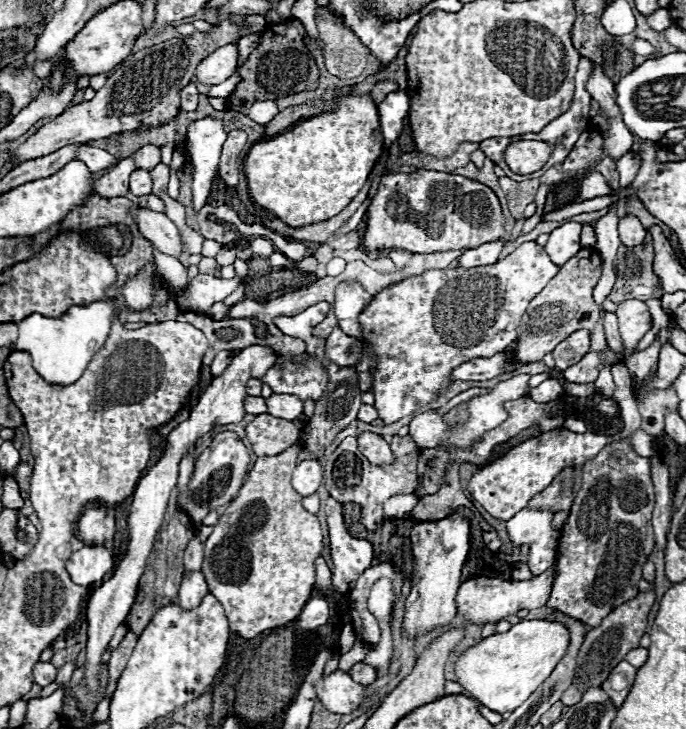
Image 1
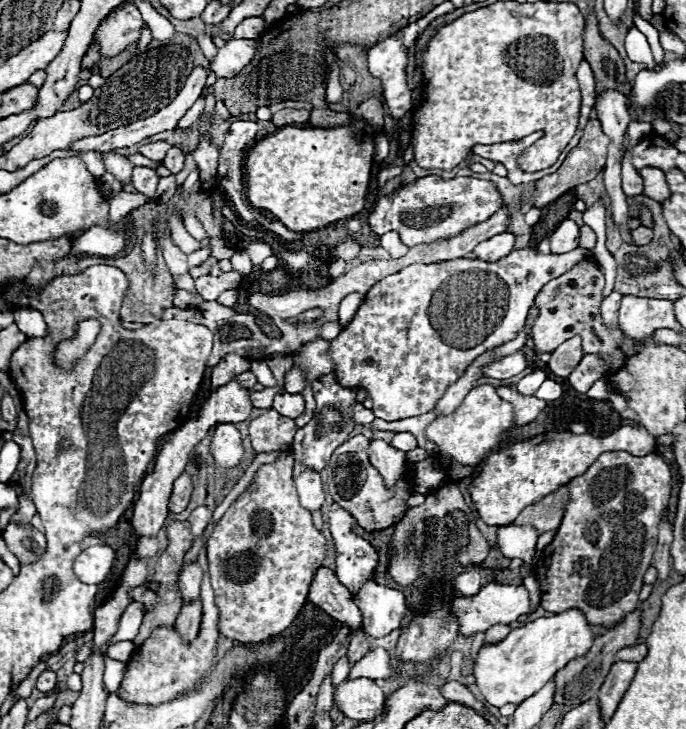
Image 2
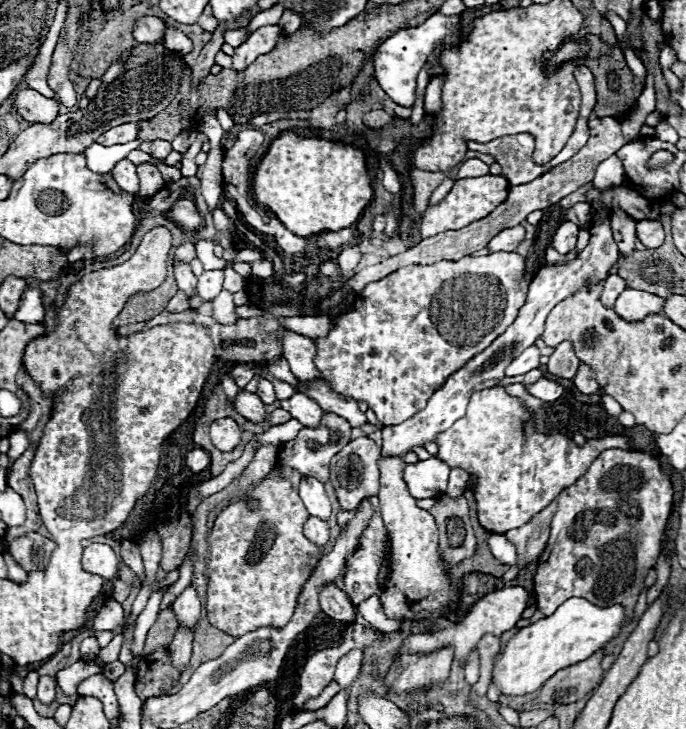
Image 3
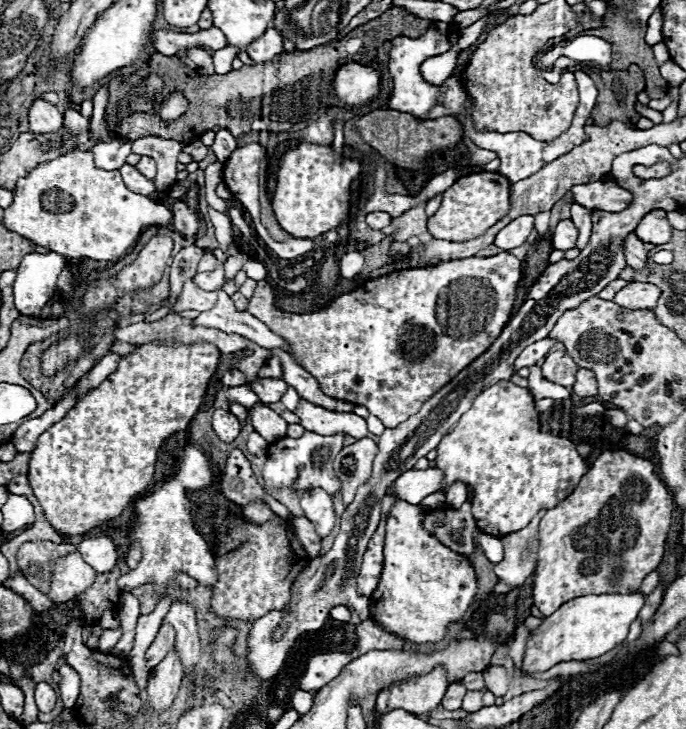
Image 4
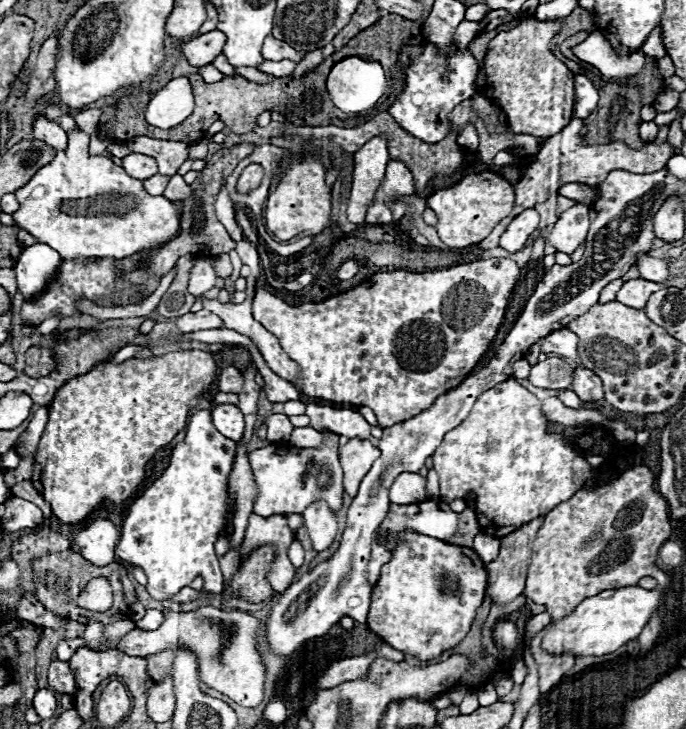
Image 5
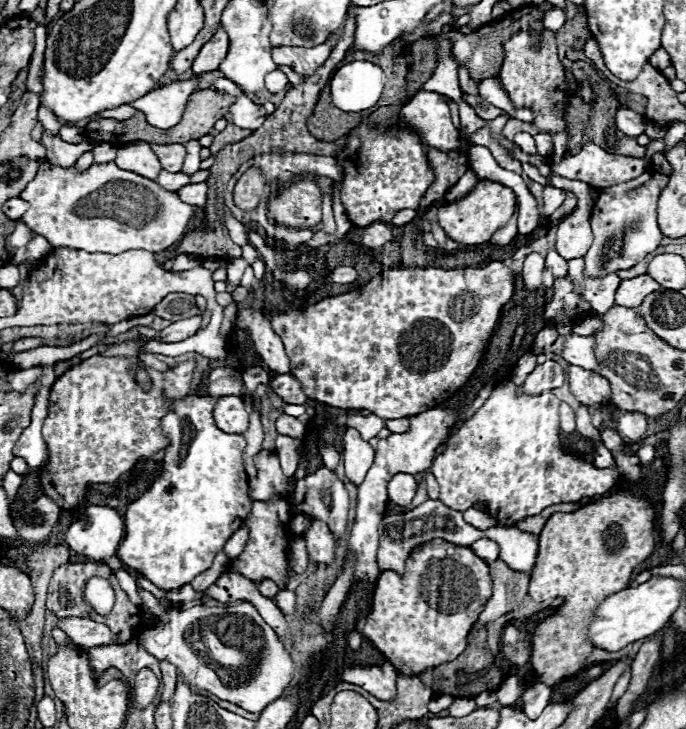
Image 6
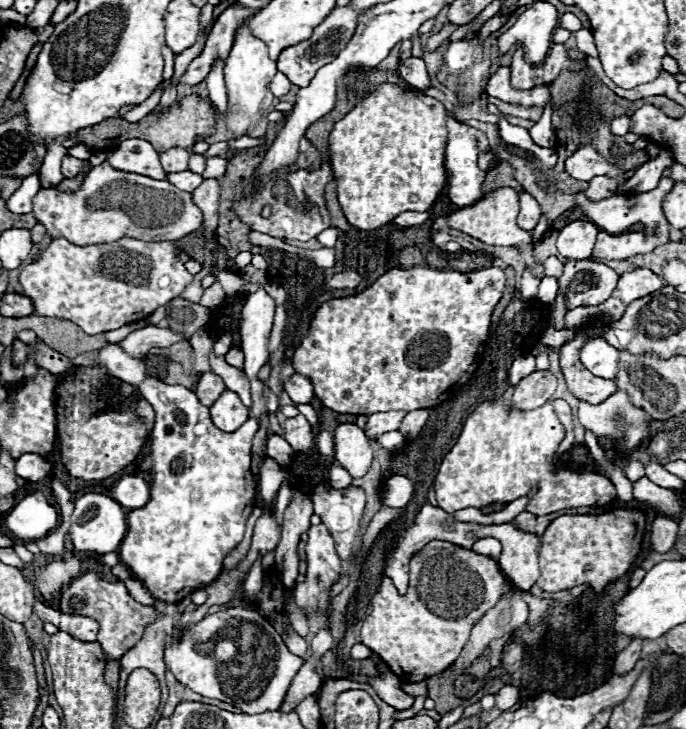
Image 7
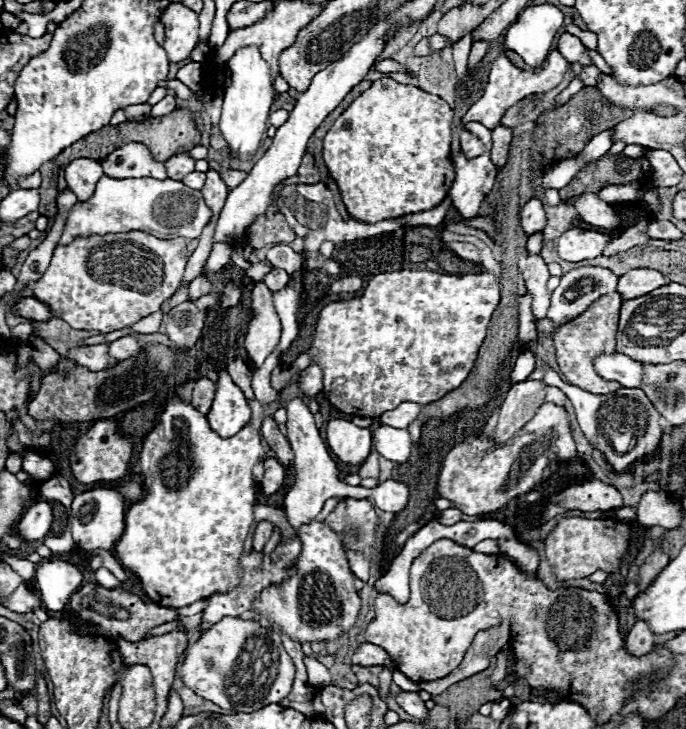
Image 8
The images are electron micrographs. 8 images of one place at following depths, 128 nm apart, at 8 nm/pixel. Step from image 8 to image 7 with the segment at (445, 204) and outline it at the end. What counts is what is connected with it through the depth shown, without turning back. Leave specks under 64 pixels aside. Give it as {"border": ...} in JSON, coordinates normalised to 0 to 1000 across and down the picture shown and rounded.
{"border":[[[586,291],[586,294],[580,294],[580,296],[574,299],[574,305],[577,305],[580,310],[598,313],[598,310],[612,310],[612,307],[618,307],[624,299],[627,299],[624,291]]]}

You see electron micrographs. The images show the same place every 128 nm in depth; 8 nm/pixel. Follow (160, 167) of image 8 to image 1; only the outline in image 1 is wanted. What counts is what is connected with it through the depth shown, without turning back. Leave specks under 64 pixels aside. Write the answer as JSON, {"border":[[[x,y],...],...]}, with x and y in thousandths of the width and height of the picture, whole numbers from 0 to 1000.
{"border":[[[195,233],[190,241],[190,263],[198,269],[213,269],[222,266],[222,244],[213,233]]]}

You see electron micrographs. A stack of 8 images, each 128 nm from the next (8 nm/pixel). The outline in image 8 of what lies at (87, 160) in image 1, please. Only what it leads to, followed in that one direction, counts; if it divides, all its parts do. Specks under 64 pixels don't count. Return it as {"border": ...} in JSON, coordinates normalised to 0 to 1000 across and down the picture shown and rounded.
{"border":[[[280,236],[280,239],[274,239],[265,250],[268,250],[271,255],[283,258],[283,261],[294,261],[297,247],[300,247],[300,239],[297,239],[297,236]]]}

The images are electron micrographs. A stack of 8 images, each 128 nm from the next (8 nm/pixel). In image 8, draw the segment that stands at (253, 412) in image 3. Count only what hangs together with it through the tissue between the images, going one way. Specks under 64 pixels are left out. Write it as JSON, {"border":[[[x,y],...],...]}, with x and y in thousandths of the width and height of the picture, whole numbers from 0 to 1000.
{"border":[[[440,546],[423,549],[417,557],[417,565],[420,565],[417,598],[420,598],[420,606],[429,617],[426,639],[431,645],[431,661],[414,683],[414,697],[417,697],[423,719],[431,727],[437,719],[446,719],[455,711],[461,711],[466,705],[472,689],[484,680],[499,680],[499,683],[539,683],[539,680],[545,680],[545,669],[531,672],[528,667],[510,667],[510,664],[496,658],[496,645],[493,645],[487,628],[481,626],[475,606],[469,606],[469,601],[466,601],[466,593],[458,582],[458,571],[452,568],[446,549],[440,549]]]}

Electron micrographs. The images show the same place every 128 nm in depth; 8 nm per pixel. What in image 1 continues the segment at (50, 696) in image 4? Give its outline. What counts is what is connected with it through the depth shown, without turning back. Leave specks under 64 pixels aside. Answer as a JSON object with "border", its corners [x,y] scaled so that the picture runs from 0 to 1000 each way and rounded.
{"border":[[[55,908],[50,914],[50,936],[64,944],[82,933],[82,922],[85,916],[79,916],[73,908]]]}

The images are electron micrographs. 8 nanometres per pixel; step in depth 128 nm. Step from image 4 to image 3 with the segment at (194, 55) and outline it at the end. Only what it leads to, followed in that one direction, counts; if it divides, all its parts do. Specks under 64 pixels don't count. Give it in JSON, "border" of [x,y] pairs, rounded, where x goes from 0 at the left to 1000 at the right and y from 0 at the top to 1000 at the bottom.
{"border":[[[245,38],[242,49],[239,49],[239,63],[242,63],[245,69],[251,69],[251,71],[262,74],[262,77],[277,74],[277,71],[283,69],[283,66],[280,66],[277,52],[274,52],[268,44],[257,41],[257,38]]]}

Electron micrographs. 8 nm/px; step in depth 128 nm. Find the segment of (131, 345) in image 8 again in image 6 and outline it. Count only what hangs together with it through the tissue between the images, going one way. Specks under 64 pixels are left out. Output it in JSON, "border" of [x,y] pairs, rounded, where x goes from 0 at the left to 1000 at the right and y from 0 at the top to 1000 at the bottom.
{"border":[[[283,433],[283,436],[254,442],[245,450],[233,453],[233,461],[227,464],[227,469],[262,469],[262,466],[271,466],[271,464],[283,461],[292,447],[294,447],[294,433]]]}

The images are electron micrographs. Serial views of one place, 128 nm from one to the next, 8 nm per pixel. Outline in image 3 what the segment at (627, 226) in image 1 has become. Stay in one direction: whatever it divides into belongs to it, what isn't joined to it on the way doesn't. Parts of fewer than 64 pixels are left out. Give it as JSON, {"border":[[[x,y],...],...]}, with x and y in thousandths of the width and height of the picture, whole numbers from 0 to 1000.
{"border":[[[933,302],[927,305],[927,321],[942,340],[959,340],[968,332],[968,313],[962,302]]]}

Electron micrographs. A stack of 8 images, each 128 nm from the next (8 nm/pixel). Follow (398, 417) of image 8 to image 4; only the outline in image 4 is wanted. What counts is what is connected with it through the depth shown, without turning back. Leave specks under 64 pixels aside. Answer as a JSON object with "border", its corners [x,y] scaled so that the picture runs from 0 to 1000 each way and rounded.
{"border":[[[440,549],[429,568],[437,571],[437,582],[449,593],[461,593],[461,595],[496,595],[499,593],[519,604],[534,601],[536,595],[534,576],[528,571],[519,571],[516,565],[487,565],[487,562]]]}

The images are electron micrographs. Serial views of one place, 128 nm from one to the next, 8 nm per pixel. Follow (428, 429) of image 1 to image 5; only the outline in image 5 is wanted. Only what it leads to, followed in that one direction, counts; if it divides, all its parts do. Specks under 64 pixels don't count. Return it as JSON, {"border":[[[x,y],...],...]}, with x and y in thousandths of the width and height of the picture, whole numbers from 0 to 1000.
{"border":[[[743,519],[743,521],[738,521],[738,524],[729,524],[726,529],[708,535],[708,538],[697,546],[697,551],[691,554],[685,571],[682,571],[671,584],[665,584],[662,590],[656,590],[656,593],[647,598],[644,609],[638,612],[638,617],[636,617],[633,626],[630,626],[630,628],[633,628],[633,645],[638,647],[638,656],[641,656],[641,686],[650,689],[650,691],[656,691],[659,686],[679,683],[682,678],[691,678],[691,680],[694,680],[694,708],[697,708],[697,716],[700,716],[703,730],[706,730],[706,733],[714,733],[714,735],[723,735],[723,738],[732,738],[732,735],[741,735],[743,730],[755,727],[761,719],[767,719],[767,716],[773,716],[773,713],[778,713],[778,711],[784,711],[784,708],[796,708],[810,691],[819,691],[819,689],[825,689],[825,686],[837,680],[843,669],[848,669],[848,667],[866,667],[869,661],[872,661],[872,664],[880,661],[878,650],[866,650],[866,645],[860,645],[860,636],[857,636],[848,626],[843,626],[843,623],[837,620],[837,615],[834,615],[825,604],[819,604],[813,595],[799,595],[796,584],[799,584],[799,573],[796,573],[796,568],[790,565],[790,549],[784,549],[776,538],[770,538],[767,532],[761,532],[749,519]]]}

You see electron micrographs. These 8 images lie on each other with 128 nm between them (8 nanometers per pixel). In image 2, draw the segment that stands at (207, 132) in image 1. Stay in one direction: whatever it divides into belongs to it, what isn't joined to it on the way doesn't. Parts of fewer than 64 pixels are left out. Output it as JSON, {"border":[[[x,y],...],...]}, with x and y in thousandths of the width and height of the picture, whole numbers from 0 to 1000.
{"border":[[[294,192],[286,200],[286,206],[280,209],[280,214],[283,214],[286,228],[292,230],[292,250],[294,252],[300,247],[306,247],[309,241],[315,241],[315,233],[318,233],[318,206],[303,192]]]}

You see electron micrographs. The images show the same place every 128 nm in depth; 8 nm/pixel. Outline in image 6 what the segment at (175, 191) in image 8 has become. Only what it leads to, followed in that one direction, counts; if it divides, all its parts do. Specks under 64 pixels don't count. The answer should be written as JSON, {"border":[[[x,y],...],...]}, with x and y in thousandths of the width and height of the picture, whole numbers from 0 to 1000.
{"border":[[[61,222],[52,244],[38,255],[29,272],[38,272],[38,277],[44,277],[44,288],[32,296],[32,305],[41,313],[47,313],[47,318],[64,321],[64,326],[76,337],[102,337],[125,346],[155,348],[178,348],[181,343],[236,346],[268,326],[271,313],[283,296],[283,283],[265,277],[257,263],[245,263],[233,258],[224,247],[216,247],[204,239],[178,233],[166,228],[166,222],[134,225],[120,239],[114,239],[111,230],[96,233],[73,222]]]}

